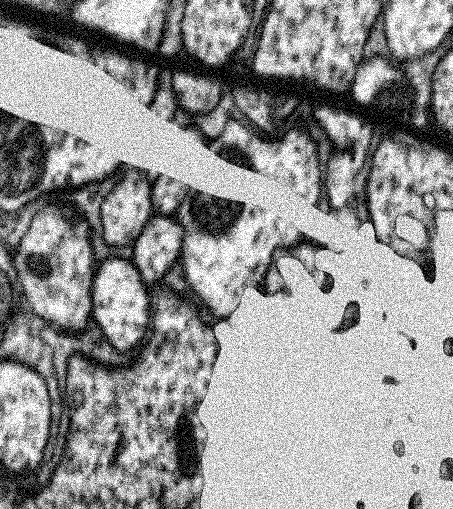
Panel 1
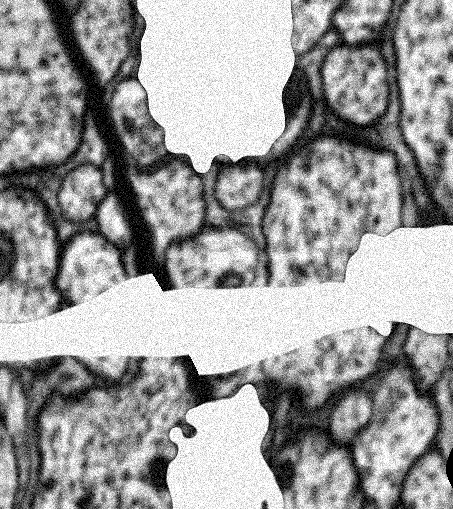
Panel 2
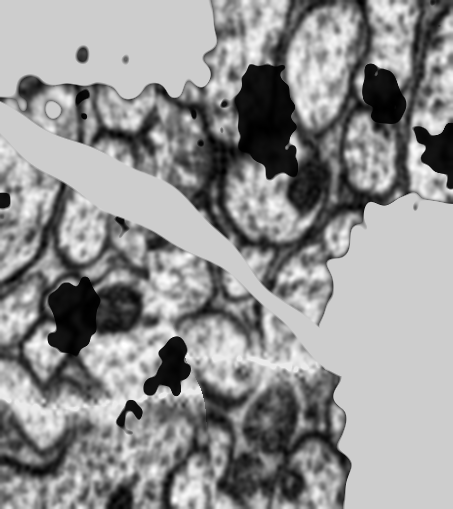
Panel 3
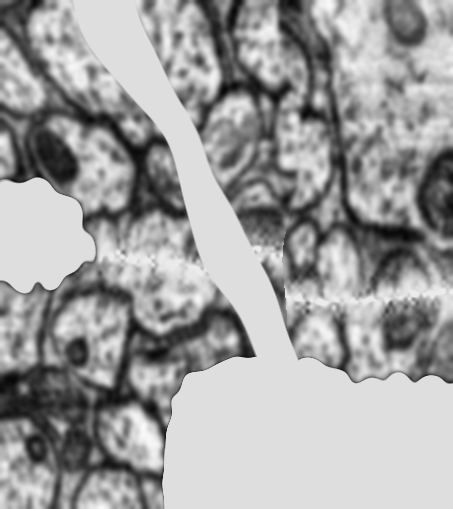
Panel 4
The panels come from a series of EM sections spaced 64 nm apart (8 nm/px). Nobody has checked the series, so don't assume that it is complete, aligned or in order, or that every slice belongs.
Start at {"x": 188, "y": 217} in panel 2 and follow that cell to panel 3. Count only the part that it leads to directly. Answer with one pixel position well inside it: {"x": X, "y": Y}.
{"x": 138, "y": 321}

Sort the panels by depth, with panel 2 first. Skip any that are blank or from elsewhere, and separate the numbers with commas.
2, 4, 1, 3

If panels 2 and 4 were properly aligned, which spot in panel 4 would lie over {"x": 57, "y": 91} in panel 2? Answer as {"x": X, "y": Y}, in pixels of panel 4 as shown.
{"x": 368, "y": 136}

